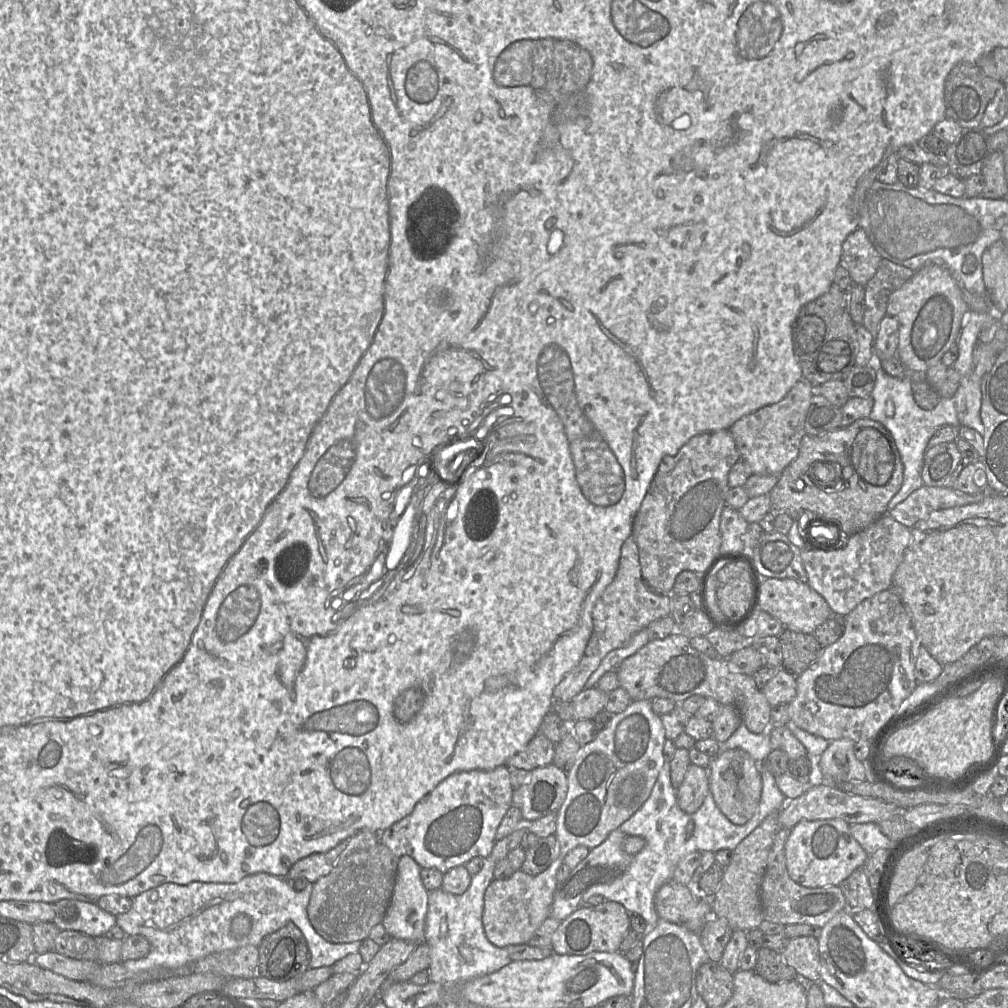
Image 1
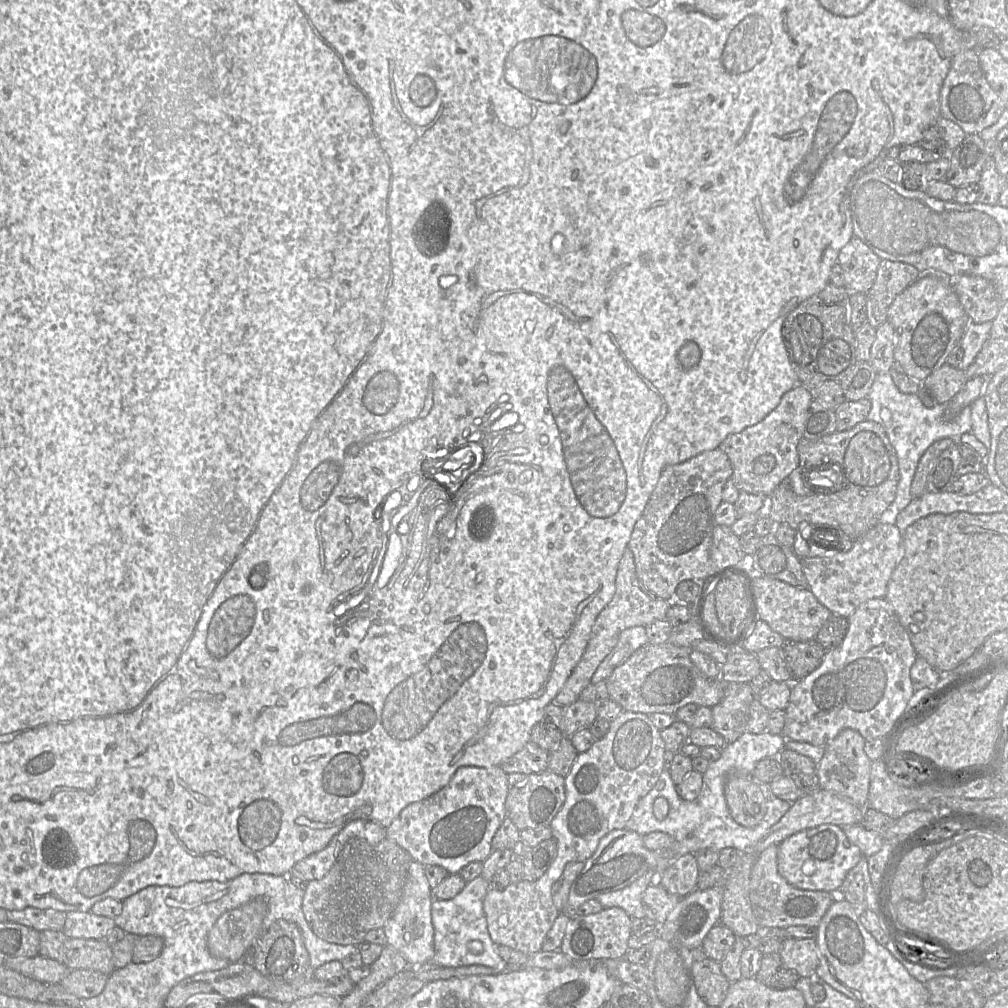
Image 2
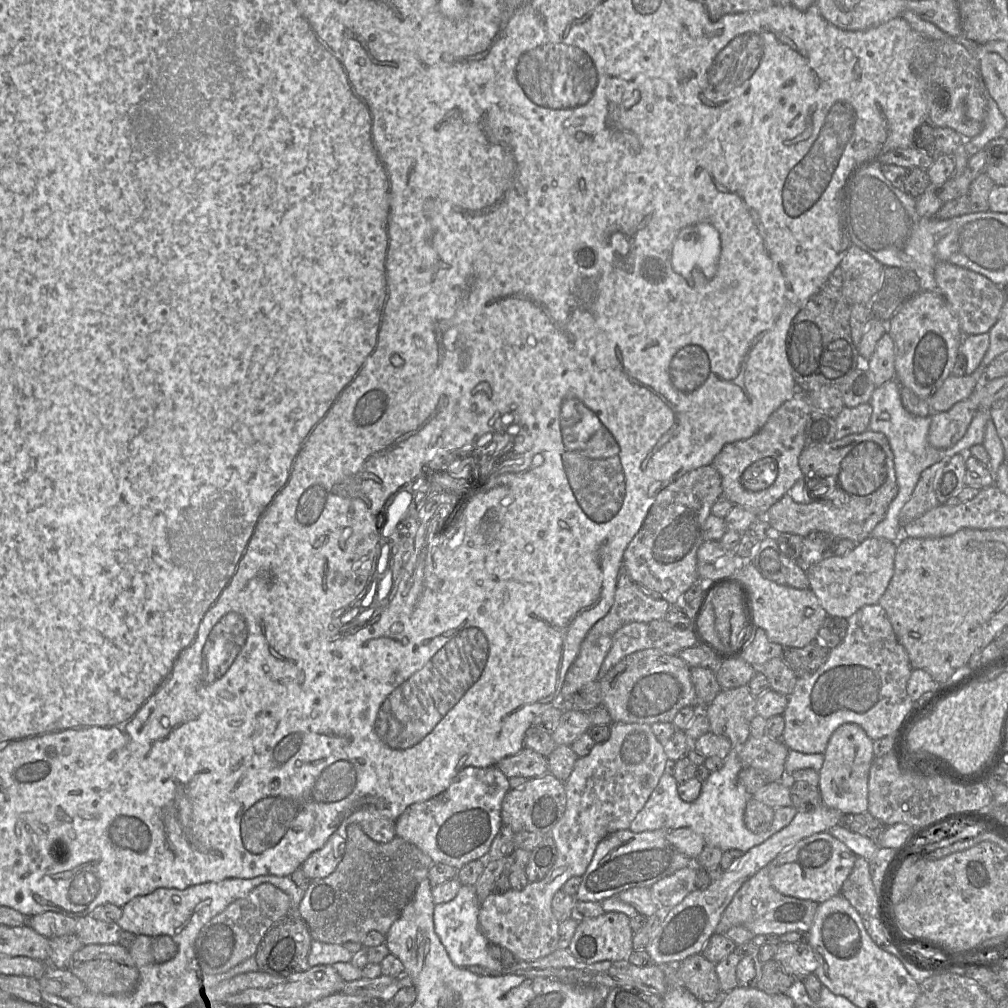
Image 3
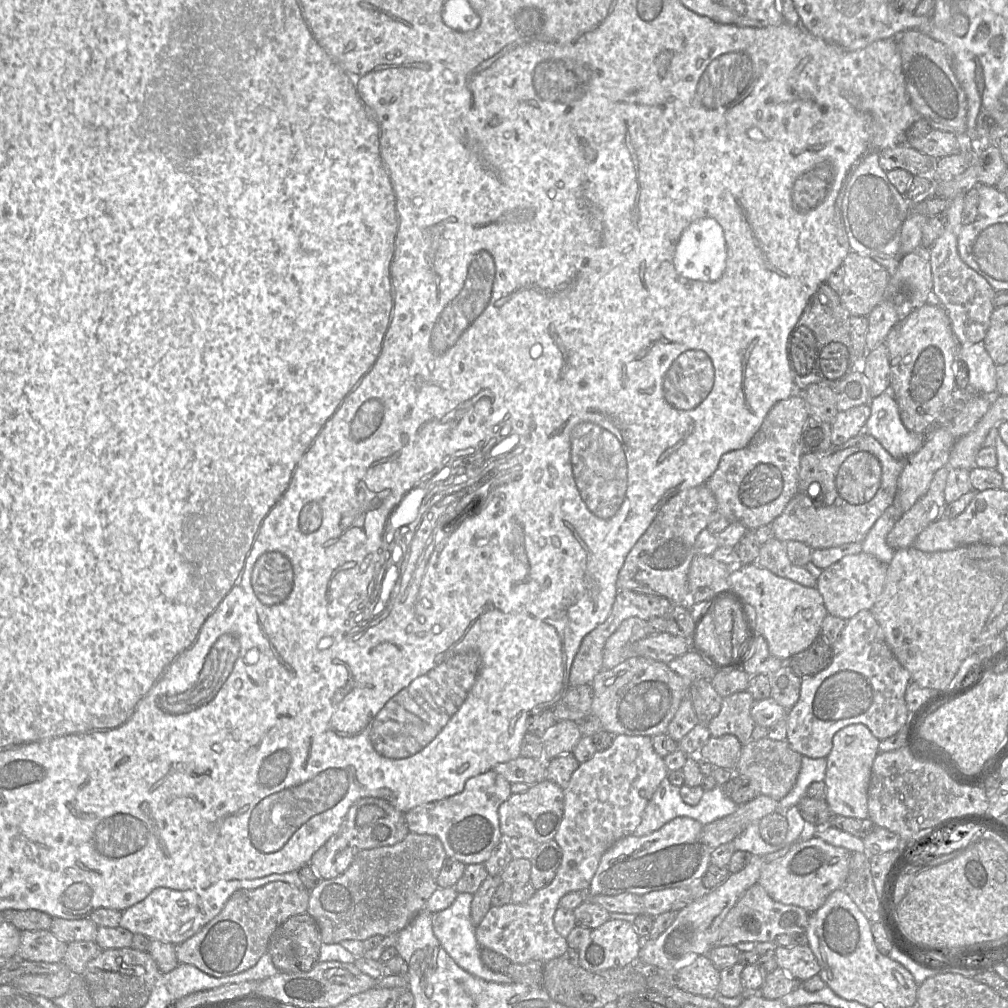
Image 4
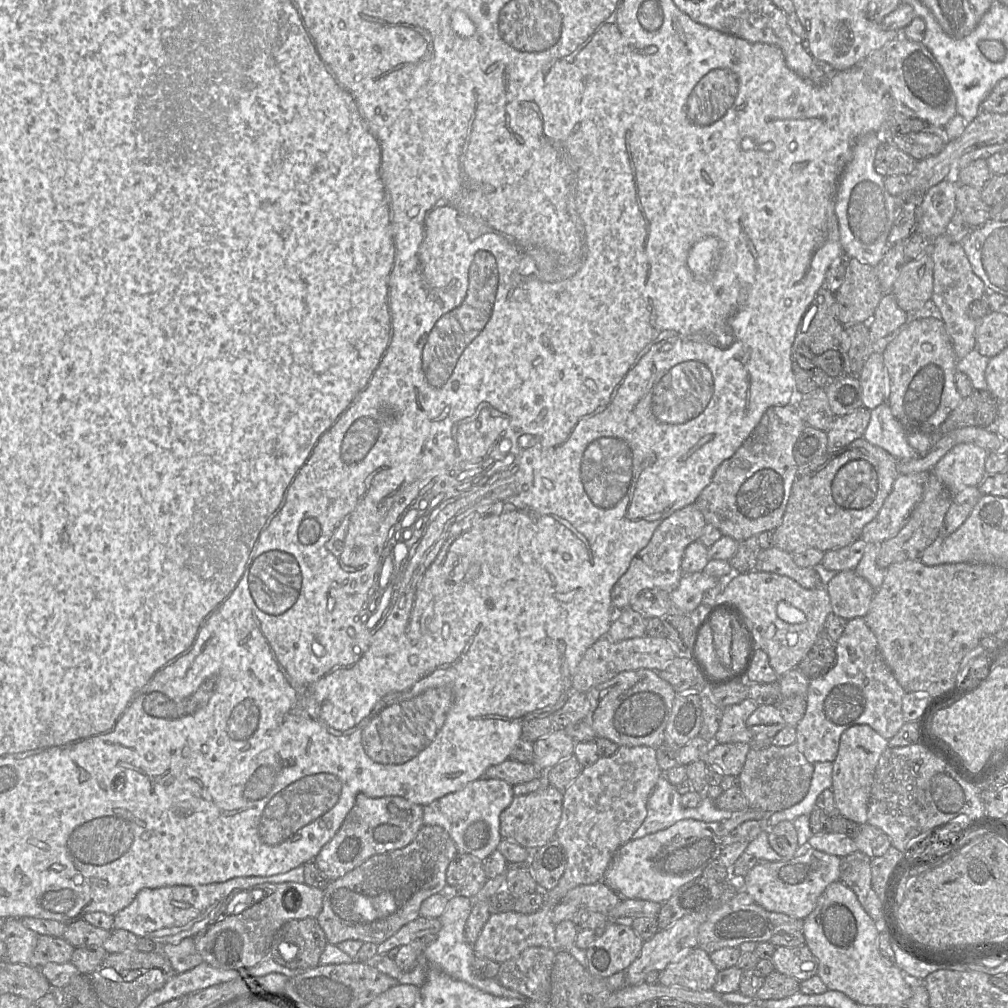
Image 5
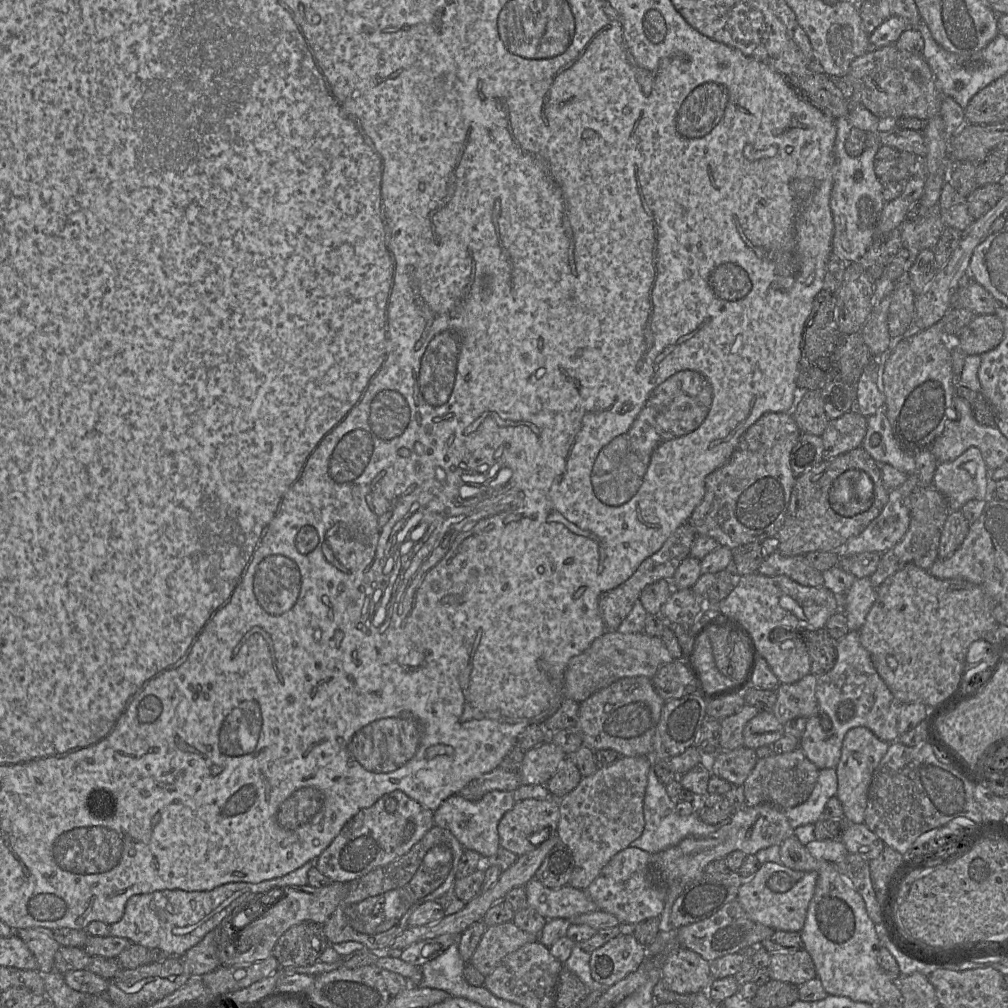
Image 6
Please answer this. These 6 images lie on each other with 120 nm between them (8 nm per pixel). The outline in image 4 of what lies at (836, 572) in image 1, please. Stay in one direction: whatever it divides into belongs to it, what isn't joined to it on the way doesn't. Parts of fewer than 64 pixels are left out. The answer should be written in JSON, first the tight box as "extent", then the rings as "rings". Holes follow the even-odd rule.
{"extent":[816,551,887,621],"rings":[[[861,551],[846,555],[823,569],[817,578],[816,589],[823,597],[828,614],[847,621],[861,610],[870,610],[882,593],[887,565]]]}

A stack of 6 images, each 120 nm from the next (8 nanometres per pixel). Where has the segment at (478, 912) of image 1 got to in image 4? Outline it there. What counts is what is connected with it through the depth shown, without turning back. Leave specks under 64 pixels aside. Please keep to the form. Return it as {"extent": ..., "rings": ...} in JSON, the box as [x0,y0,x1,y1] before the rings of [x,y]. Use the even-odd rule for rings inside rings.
{"extent":[432,893,513,984],"rings":[[[458,893],[454,902],[446,909],[432,914],[433,932],[444,950],[465,971],[490,982],[510,984],[513,980],[506,973],[494,972],[481,960],[481,947],[475,936],[471,921],[471,903],[473,894]]]}

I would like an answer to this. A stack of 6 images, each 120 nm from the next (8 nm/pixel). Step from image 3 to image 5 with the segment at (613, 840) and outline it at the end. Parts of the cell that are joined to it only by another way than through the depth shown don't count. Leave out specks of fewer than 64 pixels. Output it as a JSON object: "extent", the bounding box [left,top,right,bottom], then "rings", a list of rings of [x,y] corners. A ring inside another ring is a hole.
{"extent":[602,808,774,904],"rings":[[[746,808],[739,812],[732,812],[730,818],[718,822],[685,819],[642,838],[631,839],[615,853],[602,881],[623,899],[642,899],[662,904],[669,900],[680,887],[702,876],[705,868],[718,859],[723,848],[736,842],[749,843],[762,831],[768,830],[772,813],[774,812]]]}

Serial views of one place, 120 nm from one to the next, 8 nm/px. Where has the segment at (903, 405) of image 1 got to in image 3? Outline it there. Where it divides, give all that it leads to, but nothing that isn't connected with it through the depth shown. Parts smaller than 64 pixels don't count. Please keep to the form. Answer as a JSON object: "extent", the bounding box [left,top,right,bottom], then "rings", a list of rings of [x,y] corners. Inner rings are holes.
{"extent":[868,380,991,542],"rings":[[[889,380],[875,388],[869,401],[872,407],[872,415],[868,429],[881,432],[887,437],[894,455],[898,486],[897,495],[892,500],[883,520],[873,529],[871,536],[885,538],[893,542],[898,542],[903,536],[903,528],[900,526],[900,512],[909,500],[922,471],[940,461],[942,458],[951,458],[960,453],[966,454],[971,446],[982,444],[985,436],[986,423],[991,419],[989,409],[979,409],[973,415],[964,436],[955,445],[947,449],[933,448],[927,439],[931,415],[918,417],[907,412],[901,401],[900,388],[901,386],[897,380]]]}

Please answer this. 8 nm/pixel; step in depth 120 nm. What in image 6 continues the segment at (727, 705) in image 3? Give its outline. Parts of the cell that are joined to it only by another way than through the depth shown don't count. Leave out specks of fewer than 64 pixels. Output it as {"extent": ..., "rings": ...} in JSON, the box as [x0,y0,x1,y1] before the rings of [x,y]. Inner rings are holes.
{"extent":[720,704,759,750],"rings":[[[745,704],[737,713],[720,721],[720,750],[734,750],[744,746],[744,727],[758,714],[759,710]]]}

